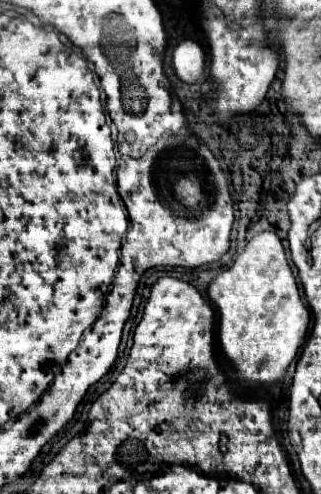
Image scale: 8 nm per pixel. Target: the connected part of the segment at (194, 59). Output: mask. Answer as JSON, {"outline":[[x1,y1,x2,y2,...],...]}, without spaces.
{"outline":[[192,39,182,40,171,55,175,75,185,83,195,83,205,71,205,51]]}

